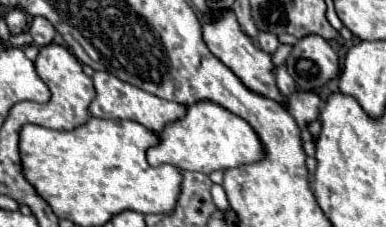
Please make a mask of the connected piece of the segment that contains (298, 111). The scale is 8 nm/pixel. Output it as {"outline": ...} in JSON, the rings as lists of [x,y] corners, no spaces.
{"outline":[[[295,91],[293,95],[289,95],[287,111],[291,113],[291,117],[297,121],[299,129],[301,129],[303,151],[309,157],[315,155],[315,143],[313,143],[309,125],[319,117],[319,105],[321,105],[321,97],[315,91]]]}

